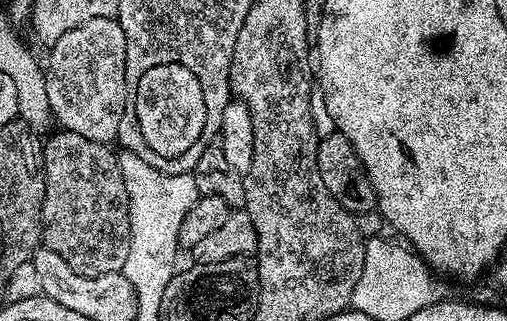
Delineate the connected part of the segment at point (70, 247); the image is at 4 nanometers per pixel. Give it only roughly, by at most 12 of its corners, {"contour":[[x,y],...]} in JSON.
{"contour":[[64,129],[43,146],[40,242],[83,277],[124,272],[118,152]]}

